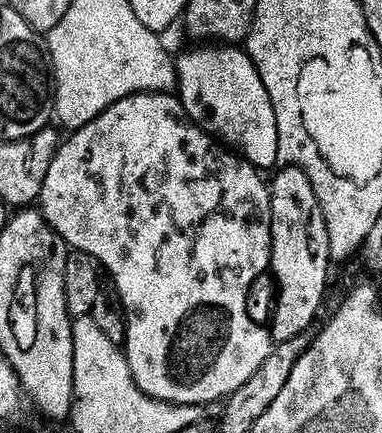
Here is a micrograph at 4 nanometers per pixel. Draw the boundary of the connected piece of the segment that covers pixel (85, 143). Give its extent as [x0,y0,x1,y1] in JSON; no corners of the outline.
[40,92,272,407]

